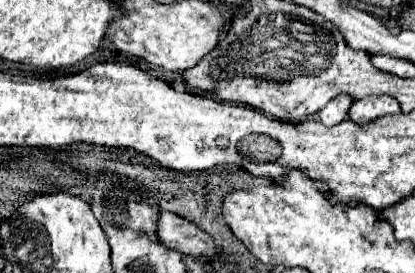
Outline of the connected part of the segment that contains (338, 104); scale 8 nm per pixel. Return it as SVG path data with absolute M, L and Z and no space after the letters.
M336 96L334 100L330 100L322 110L320 110L320 122L324 126L336 126L342 120L348 118L348 110L350 104L354 100L350 100L350 96Z

